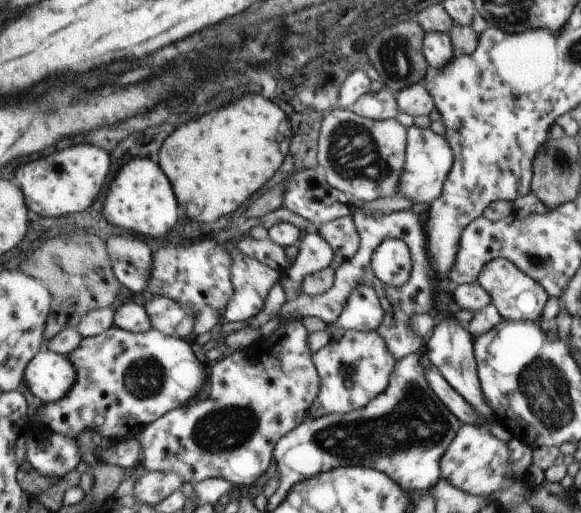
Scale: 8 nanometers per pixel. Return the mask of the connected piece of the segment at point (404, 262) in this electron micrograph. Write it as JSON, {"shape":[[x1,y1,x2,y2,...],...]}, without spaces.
{"shape":[[382,239,370,255,370,270,381,283,401,287,409,279,411,261,408,247,398,239]]}

